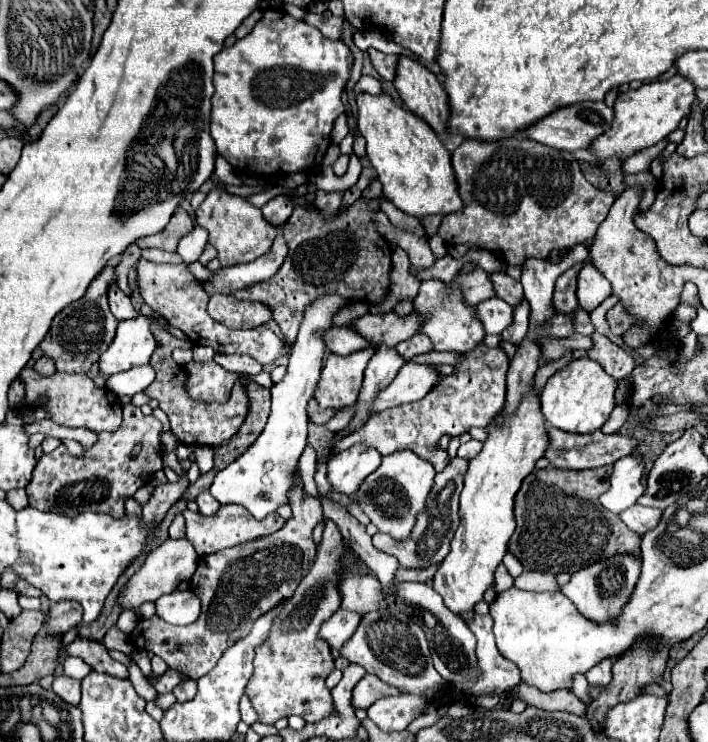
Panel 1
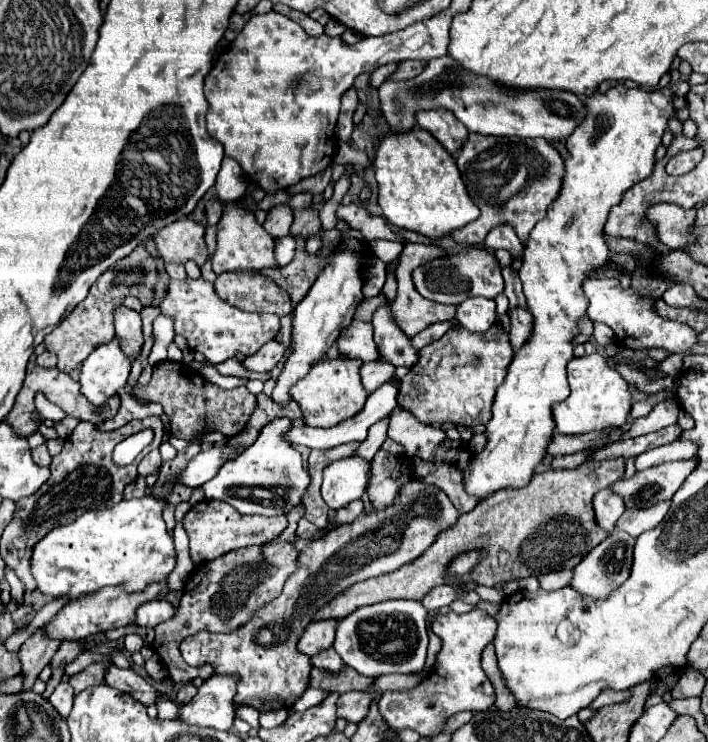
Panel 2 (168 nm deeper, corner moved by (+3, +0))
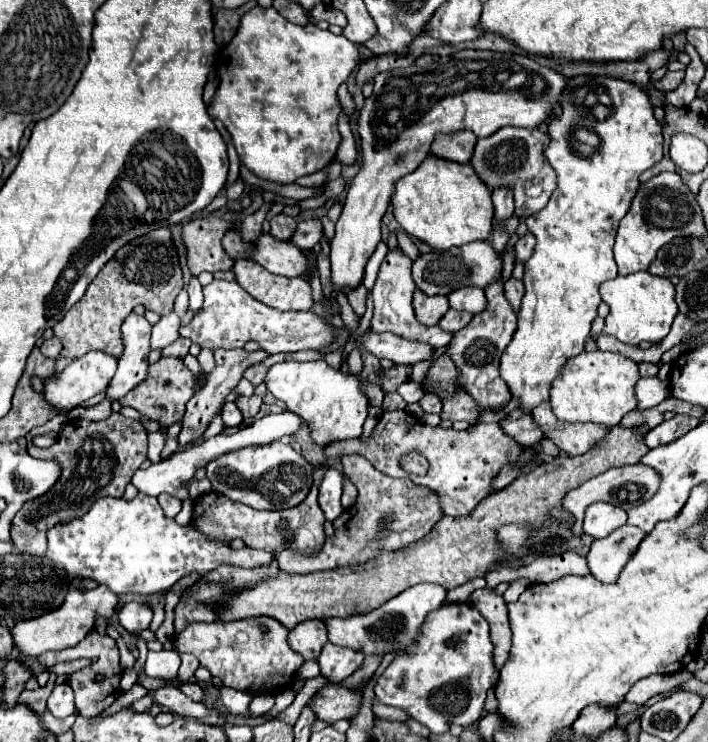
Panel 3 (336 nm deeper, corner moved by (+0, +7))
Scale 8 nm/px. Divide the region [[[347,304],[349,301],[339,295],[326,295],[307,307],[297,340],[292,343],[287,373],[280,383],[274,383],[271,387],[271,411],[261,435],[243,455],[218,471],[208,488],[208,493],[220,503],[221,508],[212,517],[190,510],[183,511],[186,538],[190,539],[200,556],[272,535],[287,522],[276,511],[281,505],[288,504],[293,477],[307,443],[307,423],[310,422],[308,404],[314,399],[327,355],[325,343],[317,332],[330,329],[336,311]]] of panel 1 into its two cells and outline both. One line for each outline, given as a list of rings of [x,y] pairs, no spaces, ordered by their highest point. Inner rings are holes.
[[[326,295],[311,303],[311,306],[305,310],[297,340],[292,343],[292,355],[289,356],[287,373],[280,383],[274,383],[275,385],[271,387],[271,411],[261,435],[243,455],[237,457],[233,463],[229,463],[225,469],[218,471],[208,488],[208,493],[220,505],[241,505],[250,515],[260,520],[276,512],[281,505],[288,504],[293,477],[307,443],[307,423],[310,422],[308,404],[314,399],[327,355],[325,343],[317,332],[330,329],[336,311],[347,304],[349,301],[339,295]]]
[[[236,504],[221,505],[219,511],[212,517],[206,517],[190,510],[183,511],[183,517],[186,522],[186,538],[190,539],[195,551],[200,556],[213,554],[221,549],[240,545],[245,541],[272,535],[287,522],[277,512],[267,515],[265,519],[257,520],[253,515],[250,515],[249,511],[246,511],[245,507]]]

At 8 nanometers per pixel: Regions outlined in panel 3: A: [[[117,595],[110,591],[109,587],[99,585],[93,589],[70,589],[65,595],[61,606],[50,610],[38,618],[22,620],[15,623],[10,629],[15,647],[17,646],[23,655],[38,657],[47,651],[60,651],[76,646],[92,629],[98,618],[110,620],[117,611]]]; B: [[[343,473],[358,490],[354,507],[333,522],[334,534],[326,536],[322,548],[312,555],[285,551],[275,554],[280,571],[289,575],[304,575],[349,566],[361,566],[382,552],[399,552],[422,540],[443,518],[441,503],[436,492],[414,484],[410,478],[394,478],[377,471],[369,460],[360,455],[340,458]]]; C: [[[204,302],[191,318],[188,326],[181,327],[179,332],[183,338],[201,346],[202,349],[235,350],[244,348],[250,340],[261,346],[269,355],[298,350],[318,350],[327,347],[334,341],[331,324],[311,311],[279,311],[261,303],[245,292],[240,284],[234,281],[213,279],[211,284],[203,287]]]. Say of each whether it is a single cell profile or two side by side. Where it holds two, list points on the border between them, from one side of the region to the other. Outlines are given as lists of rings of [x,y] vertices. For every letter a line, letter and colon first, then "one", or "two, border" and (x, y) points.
A: one
B: one
C: one

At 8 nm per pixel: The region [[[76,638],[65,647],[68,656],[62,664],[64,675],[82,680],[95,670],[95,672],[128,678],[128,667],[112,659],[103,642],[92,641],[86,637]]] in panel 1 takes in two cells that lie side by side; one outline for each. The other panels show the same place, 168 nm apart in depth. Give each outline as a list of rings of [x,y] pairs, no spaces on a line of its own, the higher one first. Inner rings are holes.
[[[77,636],[76,638],[65,647],[65,653],[68,656],[84,659],[95,672],[128,678],[128,667],[125,667],[120,661],[112,659],[103,642],[92,641],[86,637]]]
[[[75,656],[65,657],[65,661],[63,661],[62,665],[63,674],[77,680],[85,679],[85,676],[93,671],[93,667],[90,667],[89,663],[86,663],[84,659]]]

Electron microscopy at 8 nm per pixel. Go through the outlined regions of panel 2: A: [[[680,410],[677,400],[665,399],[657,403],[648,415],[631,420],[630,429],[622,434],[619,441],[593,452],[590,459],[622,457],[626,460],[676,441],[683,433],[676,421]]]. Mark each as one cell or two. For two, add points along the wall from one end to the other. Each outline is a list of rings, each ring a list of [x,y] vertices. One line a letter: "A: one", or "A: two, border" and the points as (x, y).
A: two, border (676, 423), (673, 422), (663, 426), (654, 432), (619, 440)

